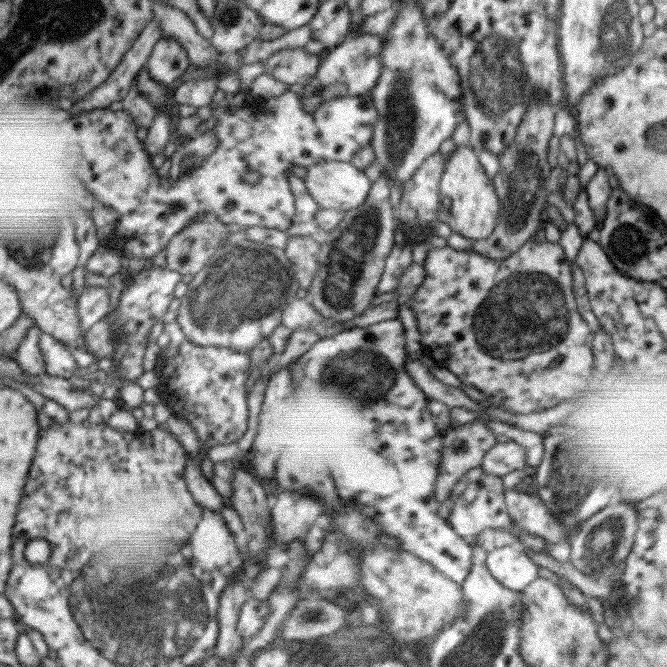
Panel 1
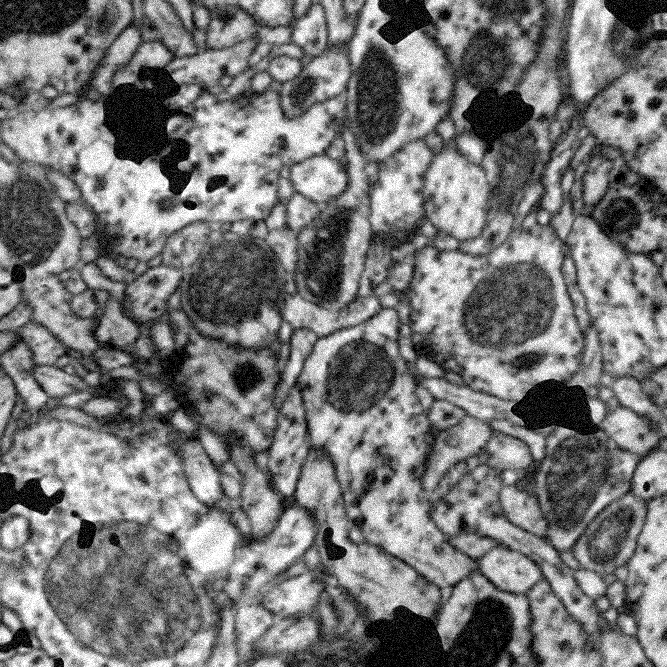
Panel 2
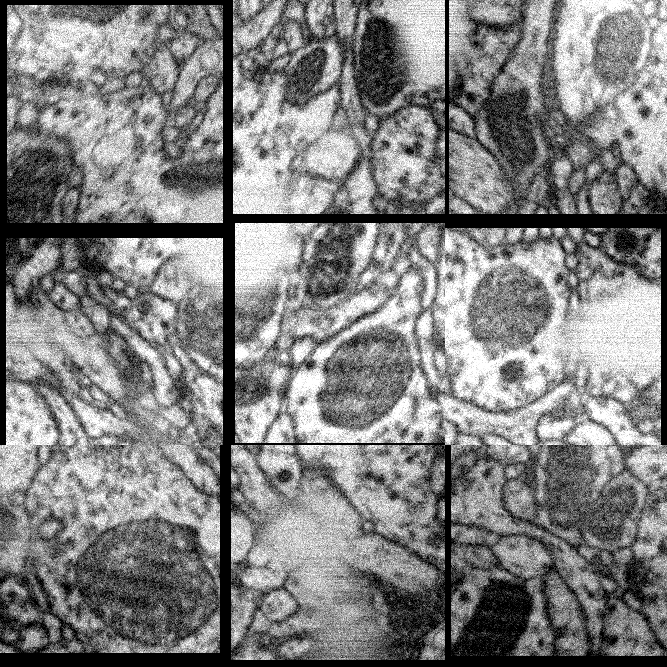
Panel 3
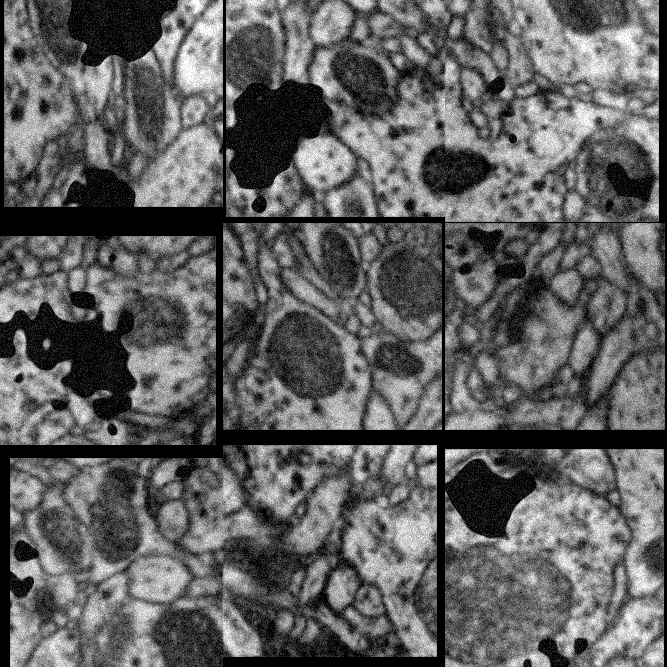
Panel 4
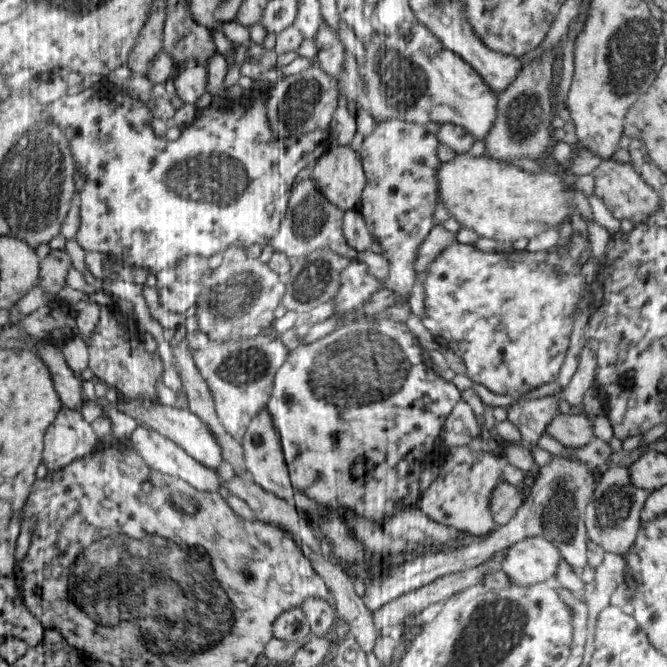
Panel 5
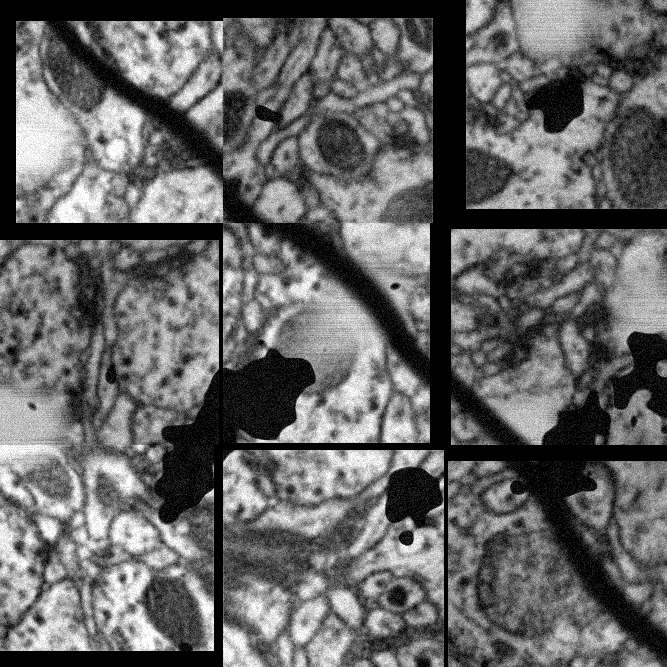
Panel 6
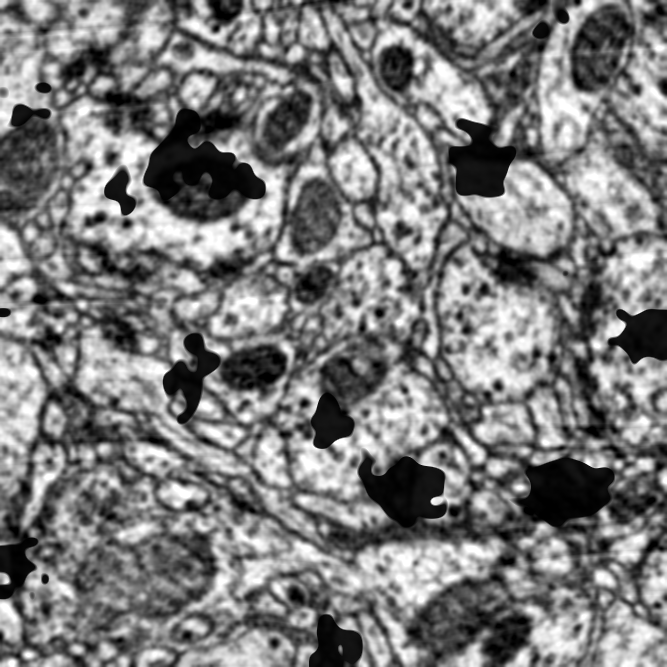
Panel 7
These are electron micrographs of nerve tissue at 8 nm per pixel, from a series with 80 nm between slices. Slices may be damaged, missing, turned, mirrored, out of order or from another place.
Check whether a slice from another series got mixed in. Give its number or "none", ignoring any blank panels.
none

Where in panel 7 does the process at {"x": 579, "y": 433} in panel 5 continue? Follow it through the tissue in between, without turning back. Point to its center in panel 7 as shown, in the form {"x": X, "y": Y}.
{"x": 552, "y": 432}

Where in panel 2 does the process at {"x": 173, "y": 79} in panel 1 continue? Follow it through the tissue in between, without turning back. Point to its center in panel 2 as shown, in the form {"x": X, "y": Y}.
{"x": 153, "y": 57}

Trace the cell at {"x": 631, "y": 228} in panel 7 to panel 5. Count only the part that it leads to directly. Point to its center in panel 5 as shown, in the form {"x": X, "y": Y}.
{"x": 633, "y": 200}

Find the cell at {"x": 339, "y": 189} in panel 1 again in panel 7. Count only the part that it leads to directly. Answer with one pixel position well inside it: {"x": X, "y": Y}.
{"x": 354, "y": 170}

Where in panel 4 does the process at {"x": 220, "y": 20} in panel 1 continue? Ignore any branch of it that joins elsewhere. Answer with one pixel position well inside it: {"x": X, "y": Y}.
{"x": 430, "y": 1}

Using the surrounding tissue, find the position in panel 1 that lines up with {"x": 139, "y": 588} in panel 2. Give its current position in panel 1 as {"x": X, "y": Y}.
{"x": 152, "y": 594}

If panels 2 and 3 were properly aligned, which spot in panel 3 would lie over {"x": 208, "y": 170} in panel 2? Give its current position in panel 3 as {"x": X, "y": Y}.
{"x": 214, "y": 176}

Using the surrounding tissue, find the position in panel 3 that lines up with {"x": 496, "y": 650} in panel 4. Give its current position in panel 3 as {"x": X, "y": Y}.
{"x": 144, "y": 625}

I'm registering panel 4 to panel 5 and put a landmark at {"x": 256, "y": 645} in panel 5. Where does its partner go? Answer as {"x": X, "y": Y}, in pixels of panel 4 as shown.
{"x": 399, "y": 621}

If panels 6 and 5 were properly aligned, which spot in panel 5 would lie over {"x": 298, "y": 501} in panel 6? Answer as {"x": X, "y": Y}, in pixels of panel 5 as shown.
{"x": 386, "y": 504}

